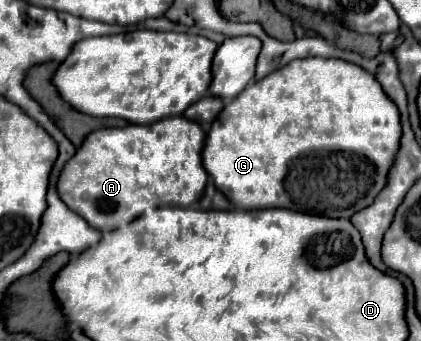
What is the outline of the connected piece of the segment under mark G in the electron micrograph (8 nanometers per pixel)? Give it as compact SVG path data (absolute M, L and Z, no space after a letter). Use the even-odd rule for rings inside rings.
M320 57L296 59L296 61L288 63L286 67L278 69L276 73L270 73L268 77L250 83L236 99L230 101L230 105L226 105L220 111L220 117L216 117L216 121L212 123L212 127L206 135L204 149L202 149L202 165L206 167L208 175L212 173L216 189L222 191L228 197L228 201L234 203L234 207L242 207L242 209L288 207L288 209L296 209L296 211L320 213L326 217L352 217L360 209L360 203L364 201L364 197L370 189L384 189L386 175L394 163L396 149L400 147L400 133L402 133L400 115L398 115L394 101L390 101L390 97L386 97L380 83L374 77L370 77L362 67L342 61L342 59L320 59Z

